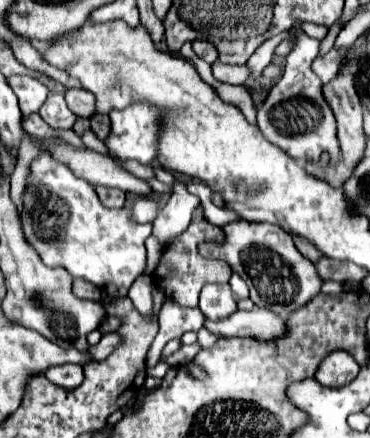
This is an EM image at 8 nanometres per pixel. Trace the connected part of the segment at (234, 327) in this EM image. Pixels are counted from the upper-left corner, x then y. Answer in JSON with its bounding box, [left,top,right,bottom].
[205,308,287,342]

